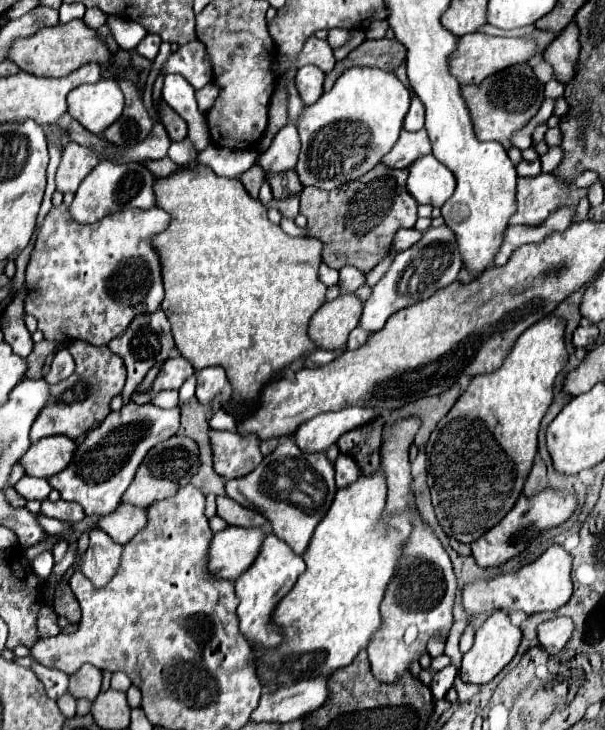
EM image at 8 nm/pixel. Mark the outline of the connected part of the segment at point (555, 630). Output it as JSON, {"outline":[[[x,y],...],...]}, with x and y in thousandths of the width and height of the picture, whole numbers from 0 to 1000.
{"outline":[[[916,845],[916,848],[899,851],[899,853],[889,856],[889,878],[893,878],[893,884],[899,884],[899,889],[909,897],[919,897],[922,892],[932,889],[932,884],[939,881],[945,864],[949,864],[945,848]]]}

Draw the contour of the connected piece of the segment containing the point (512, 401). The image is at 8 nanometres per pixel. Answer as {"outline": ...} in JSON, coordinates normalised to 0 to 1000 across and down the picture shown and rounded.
{"outline":[[[899,434],[893,442],[873,448],[836,486],[826,505],[777,519],[774,533],[760,541],[754,555],[724,579],[704,607],[707,626],[707,667],[714,692],[731,725],[764,744],[780,744],[817,722],[853,689],[863,664],[879,642],[886,623],[886,599],[893,577],[912,552],[912,527],[919,514],[939,495],[932,478],[936,440],[926,434]]]}

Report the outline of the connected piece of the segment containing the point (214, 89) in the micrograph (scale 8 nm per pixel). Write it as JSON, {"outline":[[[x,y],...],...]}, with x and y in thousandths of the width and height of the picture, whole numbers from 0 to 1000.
{"outline":[[[350,111],[350,114],[344,114],[344,116],[337,116],[334,122],[327,122],[327,125],[324,125],[327,147],[331,147],[331,152],[334,152],[334,155],[340,155],[340,152],[354,144],[354,136],[360,133],[360,127],[364,127],[364,119],[360,119],[360,116],[354,116],[354,111]]]}

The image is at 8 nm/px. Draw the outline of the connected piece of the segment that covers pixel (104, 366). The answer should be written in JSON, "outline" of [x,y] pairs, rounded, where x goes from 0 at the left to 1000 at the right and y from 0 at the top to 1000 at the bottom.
{"outline":[[[122,467],[116,470],[116,484],[126,495],[126,505],[112,519],[93,527],[83,527],[83,549],[63,566],[50,588],[53,607],[66,604],[69,599],[83,599],[83,596],[109,596],[119,601],[142,596],[149,588],[155,588],[175,574],[175,568],[182,566],[185,544],[198,541],[205,533],[208,503],[202,500],[202,492],[182,484],[175,473],[155,475],[139,467]]]}

